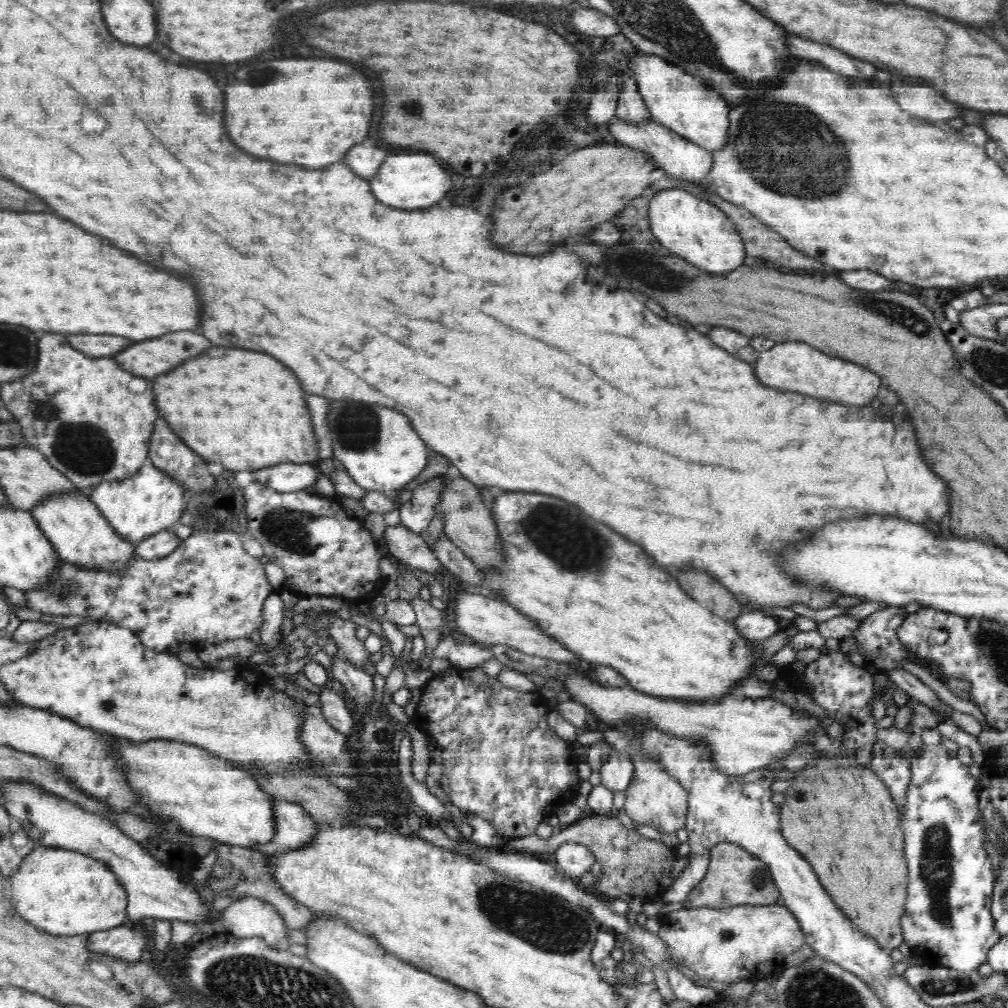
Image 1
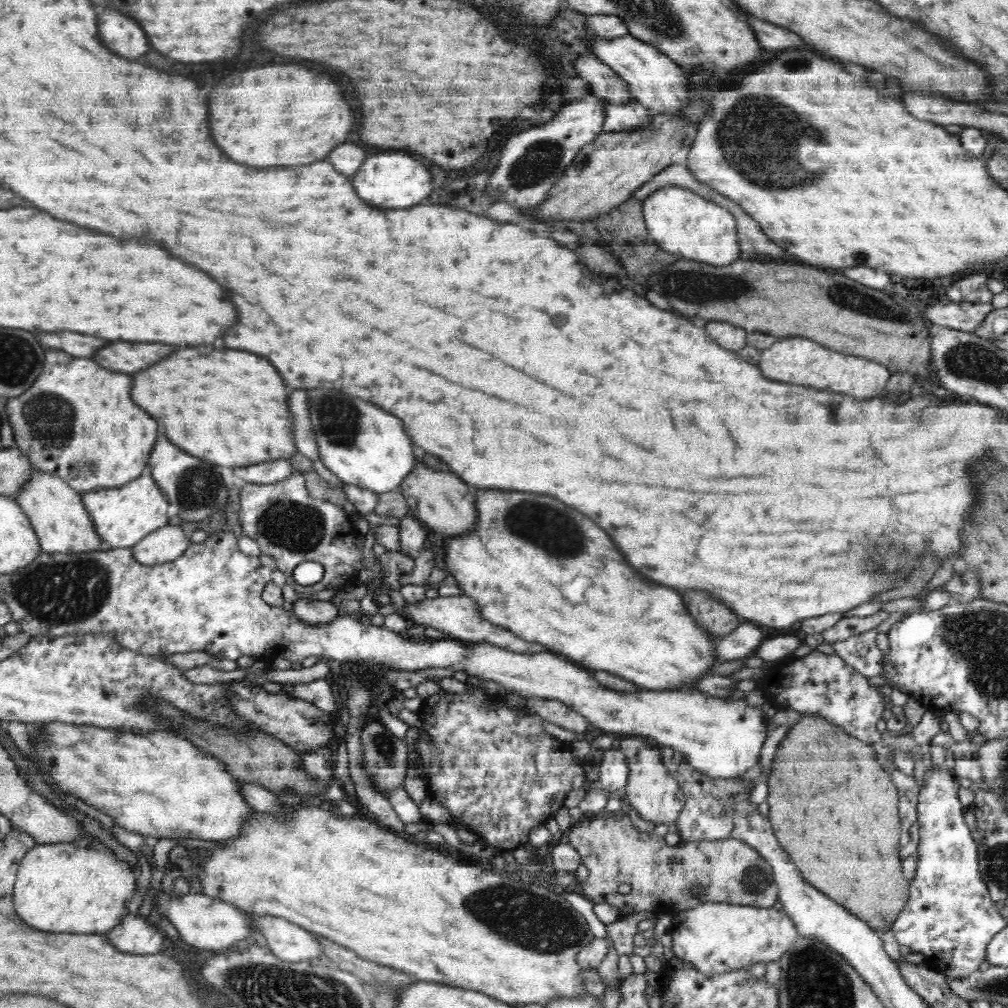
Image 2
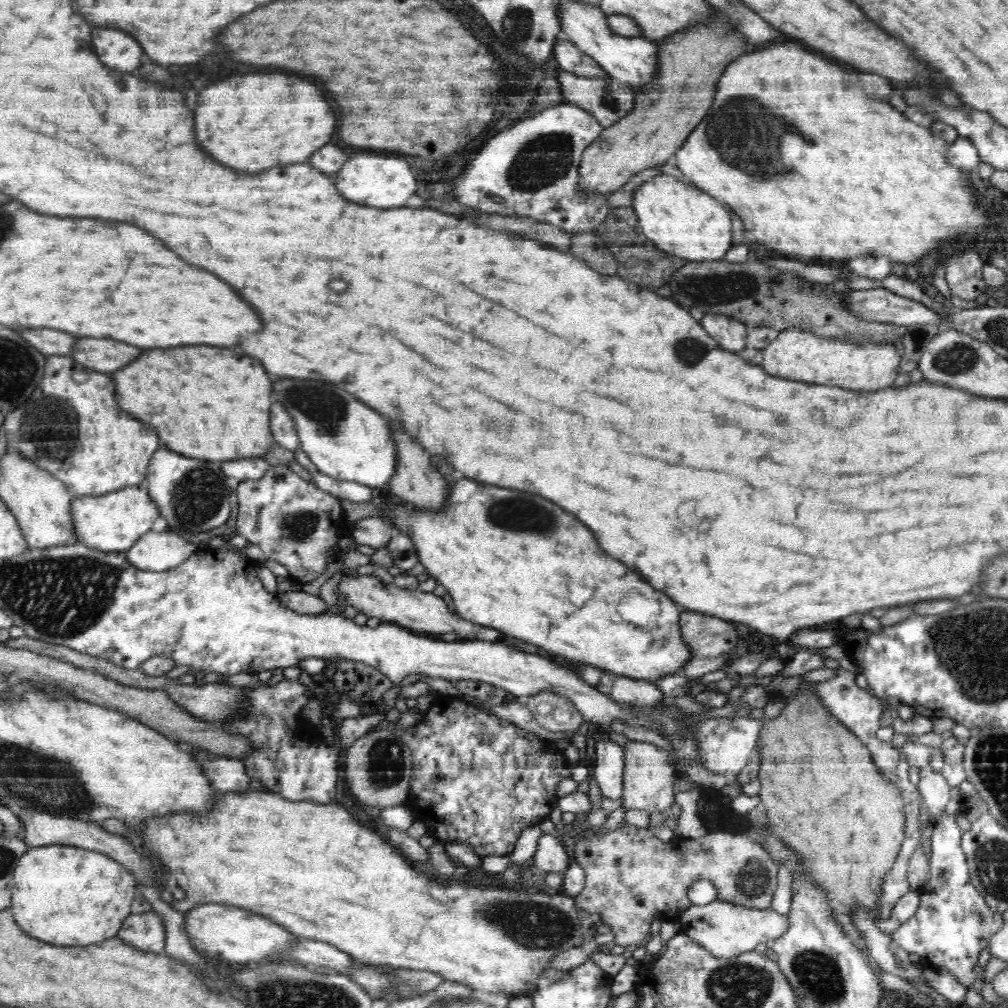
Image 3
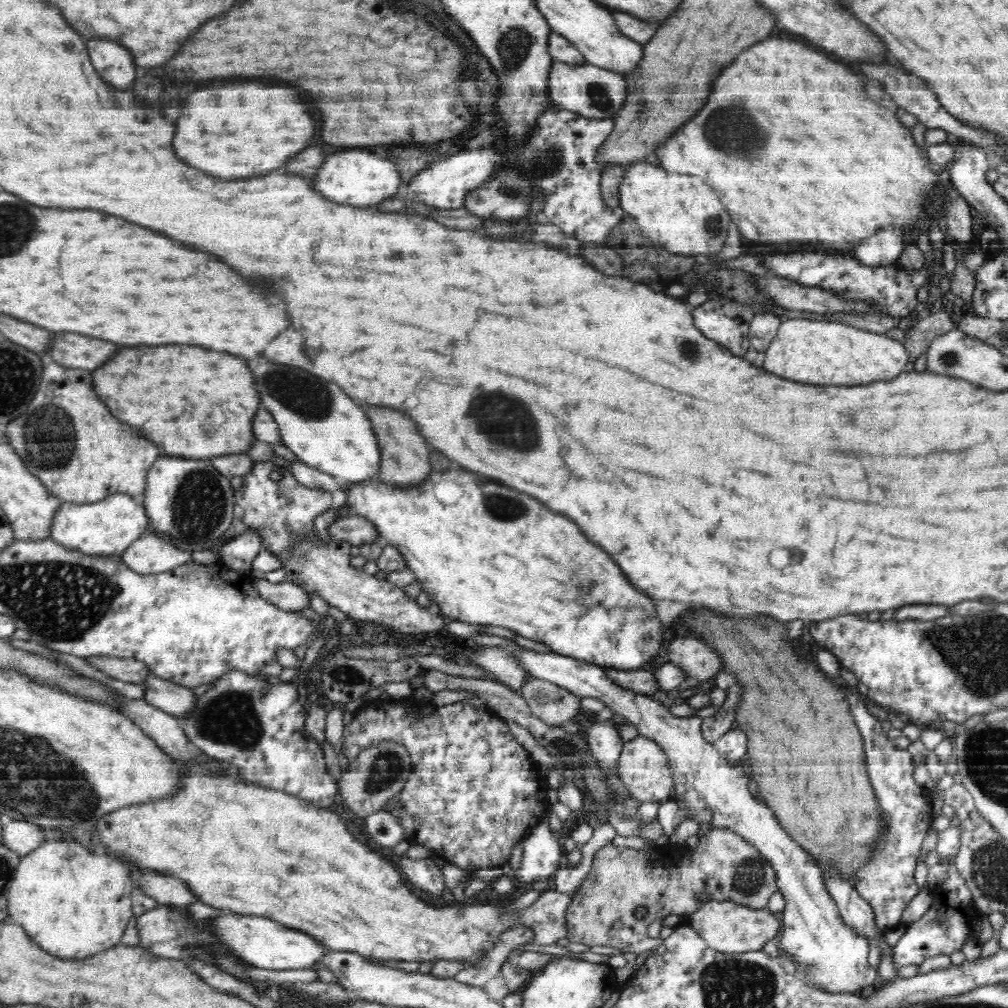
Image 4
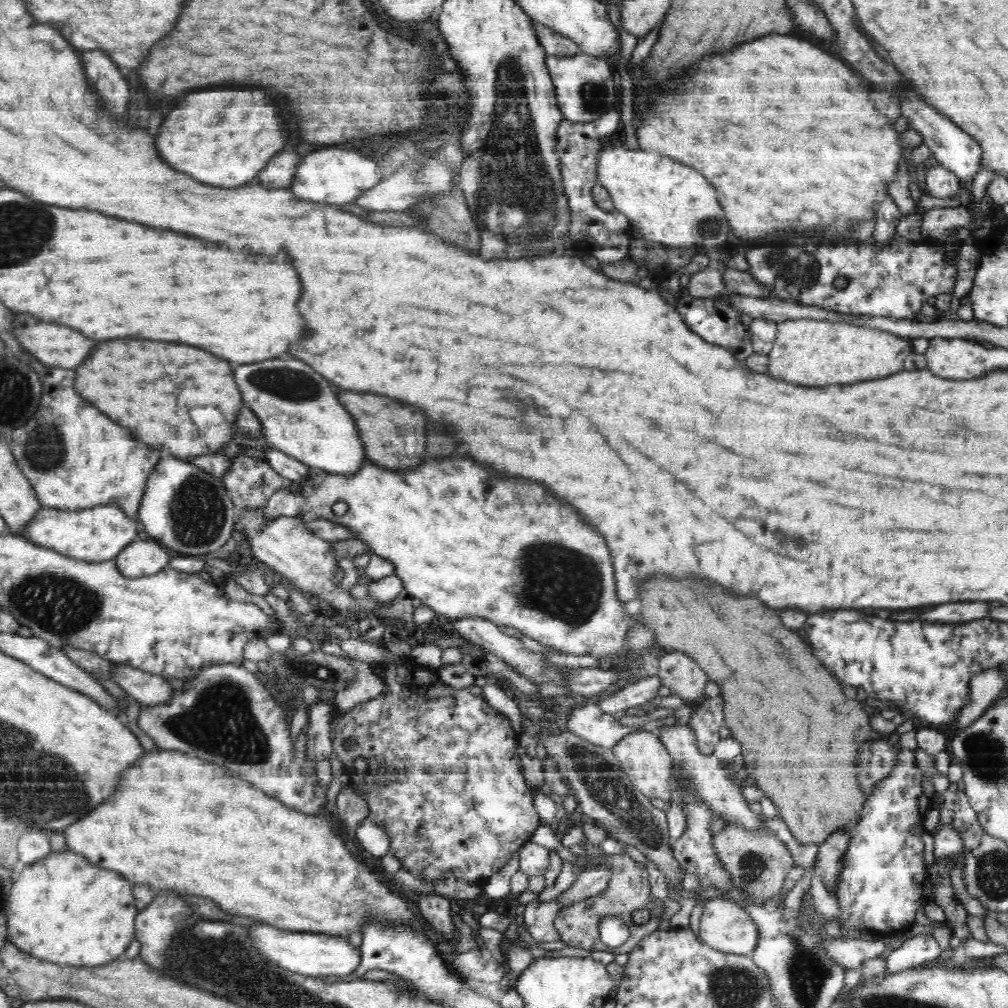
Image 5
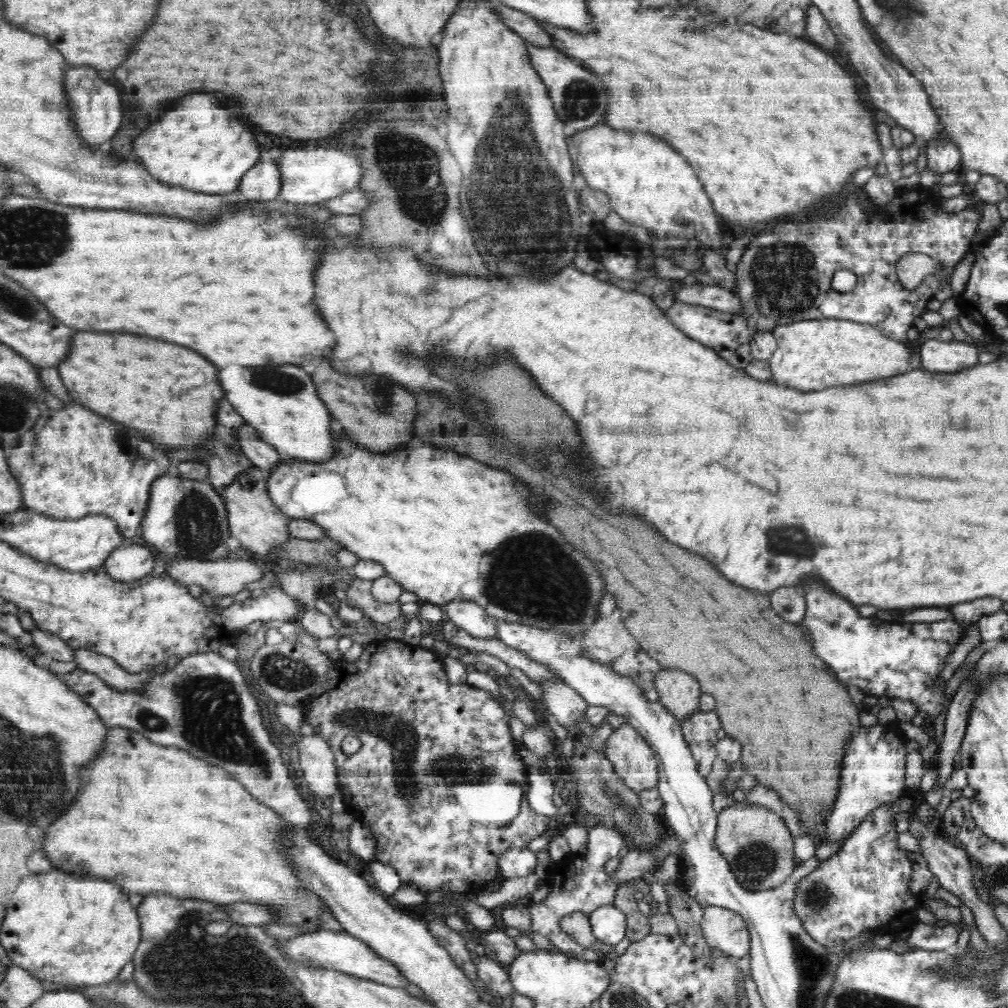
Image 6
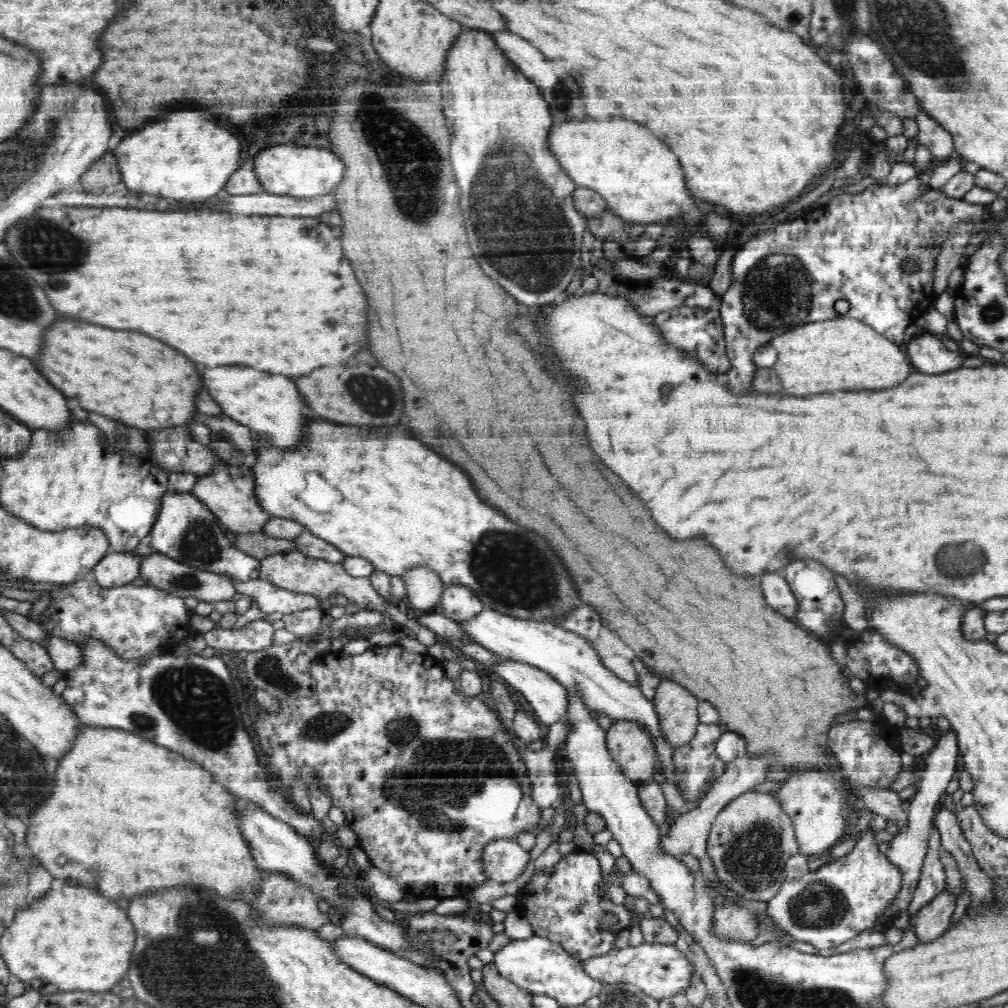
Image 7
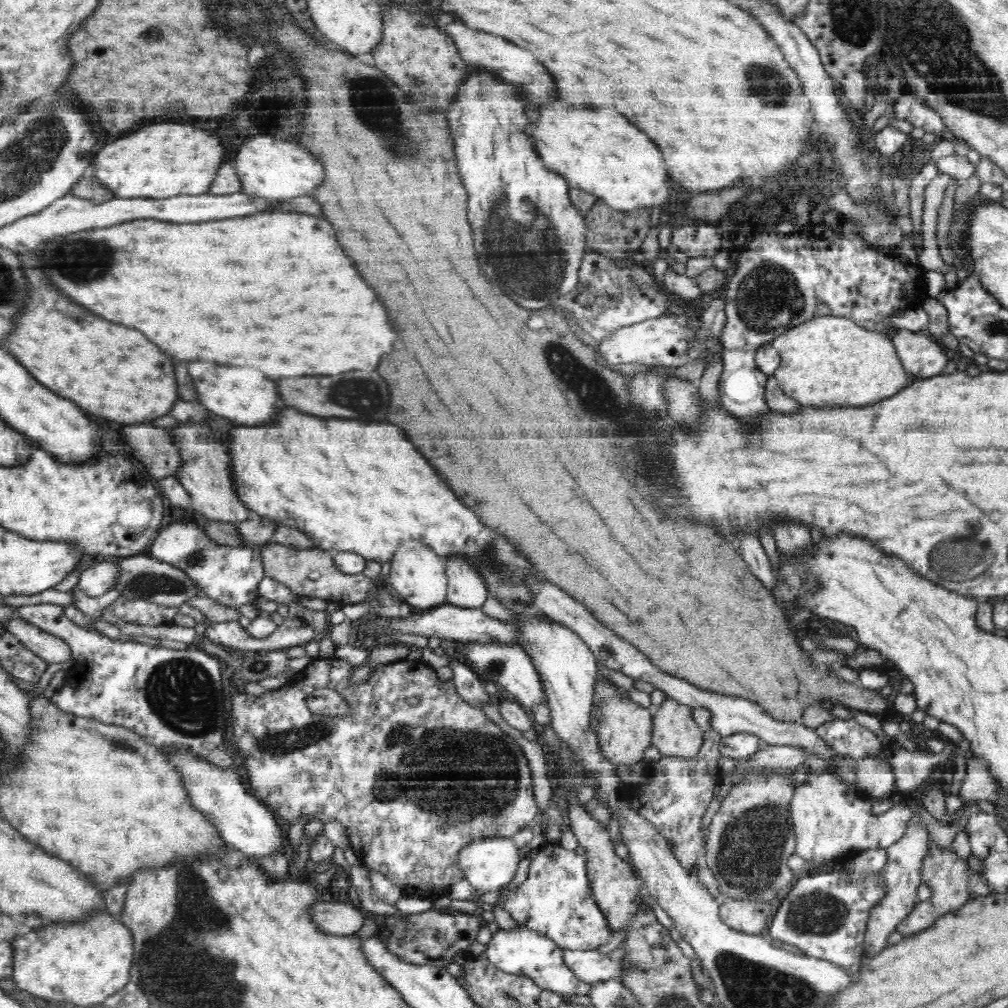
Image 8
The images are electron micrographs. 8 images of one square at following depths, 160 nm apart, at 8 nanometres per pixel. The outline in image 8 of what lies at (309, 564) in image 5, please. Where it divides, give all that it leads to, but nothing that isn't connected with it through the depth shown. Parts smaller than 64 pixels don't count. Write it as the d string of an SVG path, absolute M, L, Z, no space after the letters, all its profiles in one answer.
M186 421L167 429L167 432L171 434L171 441L180 453L181 465L174 475L188 492L191 509L203 514L208 521L235 525L254 514L236 496L231 477L231 456L223 443L216 442L208 424Z

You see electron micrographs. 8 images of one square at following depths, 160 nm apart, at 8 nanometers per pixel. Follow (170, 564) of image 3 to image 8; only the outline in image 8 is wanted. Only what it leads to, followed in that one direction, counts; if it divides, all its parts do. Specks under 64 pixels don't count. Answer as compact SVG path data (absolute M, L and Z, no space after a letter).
M103 558L84 570L76 587L88 597L100 597L116 586L120 580L119 558Z

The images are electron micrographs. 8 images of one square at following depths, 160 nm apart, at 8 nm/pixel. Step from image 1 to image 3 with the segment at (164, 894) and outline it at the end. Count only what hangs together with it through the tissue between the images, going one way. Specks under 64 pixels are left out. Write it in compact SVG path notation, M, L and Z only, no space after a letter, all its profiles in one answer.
M204 904L194 906L194 910L186 916L186 933L190 941L194 940L194 946L202 948L208 956L224 958L228 962L260 962L268 956L282 957L284 952L290 950L290 946L296 942L293 935L284 926L257 915L252 911L225 904Z

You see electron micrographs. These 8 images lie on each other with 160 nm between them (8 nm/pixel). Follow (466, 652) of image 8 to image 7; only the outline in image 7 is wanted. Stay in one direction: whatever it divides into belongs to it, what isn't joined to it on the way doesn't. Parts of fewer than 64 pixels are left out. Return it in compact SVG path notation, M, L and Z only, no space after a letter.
M500 658L501 661L490 664L490 670L494 670L494 674L498 674L500 678L504 678L506 686L512 686L514 690L521 692L526 701L532 707L532 716L536 716L542 724L550 726L555 722L563 720L568 710L568 690L563 684L560 684L552 675L538 667L532 667L526 663L506 658Z

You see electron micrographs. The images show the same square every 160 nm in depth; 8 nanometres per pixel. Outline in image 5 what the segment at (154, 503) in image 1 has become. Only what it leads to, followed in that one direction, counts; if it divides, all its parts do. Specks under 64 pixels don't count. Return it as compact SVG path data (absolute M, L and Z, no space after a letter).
M100 504L80 510L60 510L59 508L42 508L27 526L17 535L34 544L51 548L72 559L96 562L113 560L140 533L136 529L137 517L130 517L116 504Z

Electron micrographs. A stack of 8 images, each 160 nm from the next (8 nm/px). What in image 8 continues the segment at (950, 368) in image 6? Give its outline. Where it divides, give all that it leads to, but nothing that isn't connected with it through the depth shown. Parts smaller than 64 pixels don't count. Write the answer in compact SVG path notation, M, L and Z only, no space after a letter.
M896 329L890 332L894 348L901 364L914 378L930 378L940 374L949 360L945 347L928 334L912 334L912 331Z

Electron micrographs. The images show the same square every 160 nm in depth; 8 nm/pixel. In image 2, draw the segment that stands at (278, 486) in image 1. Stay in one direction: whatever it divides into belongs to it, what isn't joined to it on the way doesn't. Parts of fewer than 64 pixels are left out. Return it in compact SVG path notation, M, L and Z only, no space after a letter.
M275 460L250 465L247 467L234 467L233 474L238 480L246 480L247 483L272 484L288 478L292 471L292 465L288 460Z

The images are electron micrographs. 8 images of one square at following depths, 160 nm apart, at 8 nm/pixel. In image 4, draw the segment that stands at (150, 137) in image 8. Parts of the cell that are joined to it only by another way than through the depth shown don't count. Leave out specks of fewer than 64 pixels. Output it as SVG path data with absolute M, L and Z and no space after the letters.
M228 84L204 88L192 92L186 98L182 112L176 120L176 136L172 142L176 144L176 156L180 156L180 160L188 160L192 168L200 168L202 172L208 172L208 176L222 176L226 180L234 180L266 174L284 166L290 156L310 146L314 132L316 120L308 104L302 102L298 90L266 84Z

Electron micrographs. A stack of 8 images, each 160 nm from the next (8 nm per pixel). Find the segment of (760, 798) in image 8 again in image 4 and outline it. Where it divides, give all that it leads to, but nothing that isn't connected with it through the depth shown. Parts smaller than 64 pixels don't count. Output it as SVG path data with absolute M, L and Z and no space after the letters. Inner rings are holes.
M711 828L704 835L700 835L699 840L693 852L686 846L682 846L682 850L676 848L674 844L668 846L667 839L660 841L660 846L654 848L652 852L636 852L612 844L598 850L594 855L592 870L586 875L580 890L573 896L566 911L567 942L580 942L589 947L612 946L619 948L623 953L634 952L637 955L653 950L662 944L662 940L648 936L650 924L670 914L690 915L696 912L703 904L698 901L698 896L702 892L707 896L705 902L732 901L752 909L766 909L770 897L778 890L776 871L768 859L765 859L743 836L738 836L728 828ZM636 908L646 908L650 916L646 920L636 920L634 918Z

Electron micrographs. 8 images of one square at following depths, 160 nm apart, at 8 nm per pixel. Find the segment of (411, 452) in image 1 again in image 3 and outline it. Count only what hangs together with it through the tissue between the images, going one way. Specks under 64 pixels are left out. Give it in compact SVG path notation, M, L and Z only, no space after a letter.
M278 380L272 384L272 402L280 402L295 422L299 449L313 462L318 472L338 480L353 480L368 486L383 487L394 476L398 463L395 436L388 430L386 420L366 404L358 402L346 390L328 382L316 380Z

